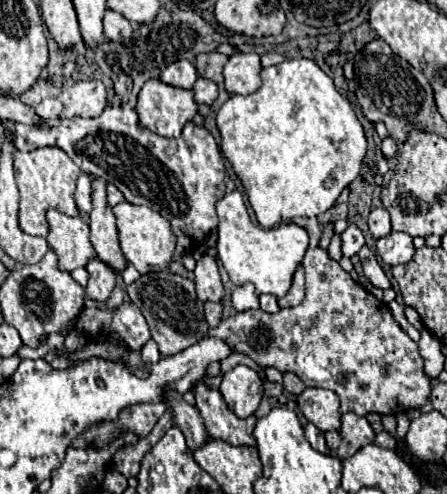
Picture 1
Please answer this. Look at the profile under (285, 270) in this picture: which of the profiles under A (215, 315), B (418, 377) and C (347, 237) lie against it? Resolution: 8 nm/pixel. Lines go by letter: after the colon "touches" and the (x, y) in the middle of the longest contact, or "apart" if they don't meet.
A: apart
B: touches (303, 255)
C: apart

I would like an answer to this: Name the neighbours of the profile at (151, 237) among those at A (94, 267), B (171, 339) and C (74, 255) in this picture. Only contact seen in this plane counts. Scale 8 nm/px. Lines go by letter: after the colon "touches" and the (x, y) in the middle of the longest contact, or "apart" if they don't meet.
A: apart
B: touches (154, 271)
C: apart

